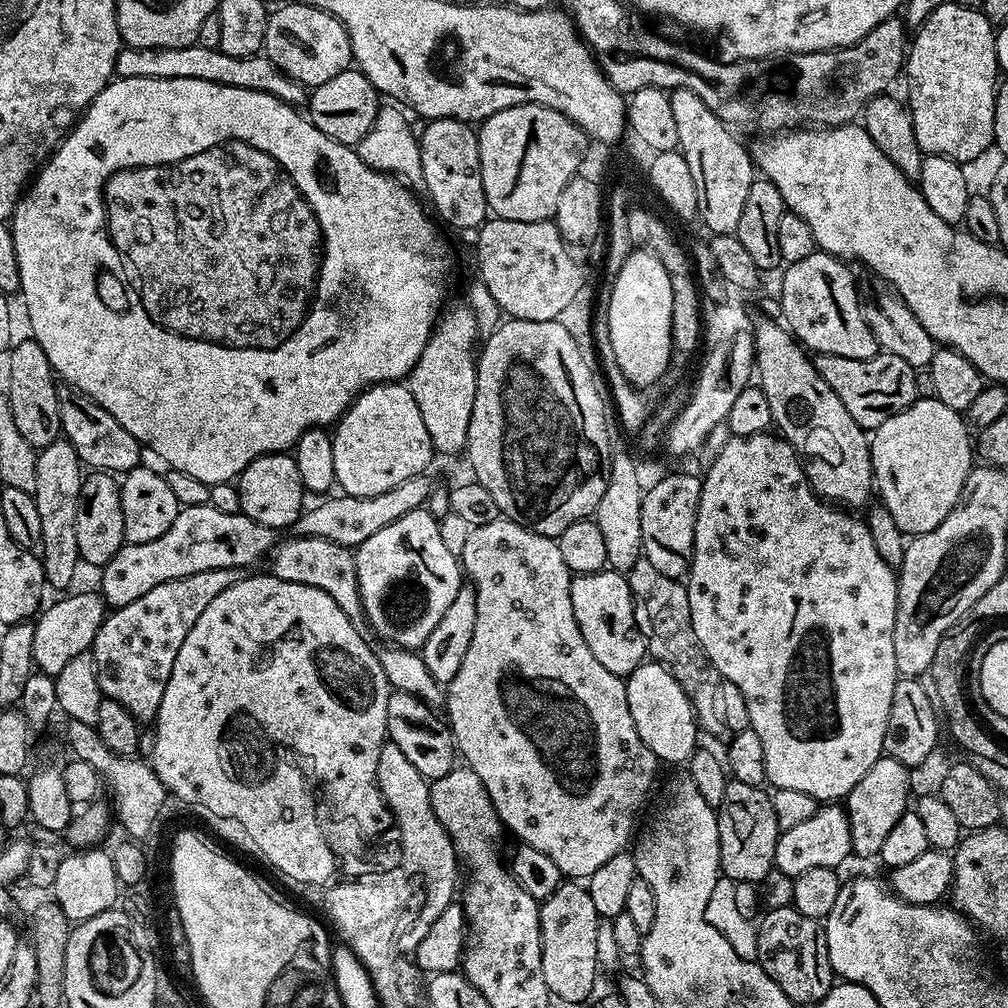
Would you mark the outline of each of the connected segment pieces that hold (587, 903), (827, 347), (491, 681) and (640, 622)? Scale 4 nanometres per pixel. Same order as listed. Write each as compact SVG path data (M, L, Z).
M561 882L554 890L554 894L550 894L540 904L540 941L542 942L542 978L546 978L546 986L549 993L553 997L556 996L560 1000L565 1000L568 1004L580 1004L592 991L596 988L596 972L598 973L598 965L596 959L598 958L598 922L602 917L598 914L598 910L594 910L594 901L591 900L587 887L580 882Z
M819 250L810 258L802 258L802 262L787 265L778 293L782 320L792 336L813 353L859 360L874 358L878 351L876 335L866 312L864 316L860 309L856 280L848 268L840 257Z
M497 518L494 522L486 522L485 524L475 525L471 529L472 532L464 540L464 549L459 549L458 559L462 565L462 572L465 577L468 576L476 590L476 621L474 622L474 638L470 638L470 650L466 650L466 657L462 662L461 670L455 674L455 678L446 688L444 708L448 710L446 715L448 725L452 729L452 737L456 743L457 753L465 762L465 765L482 780L482 784L486 786L488 797L491 798L496 812L499 815L501 823L514 835L520 844L529 844L534 846L534 850L542 850L542 854L546 854L546 858L550 858L550 862L554 862L554 866L558 866L561 874L568 878L587 878L594 874L594 870L598 870L598 866L603 866L610 858L614 858L614 854L625 851L629 847L628 839L632 836L632 827L636 824L636 815L640 812L640 807L644 804L644 799L648 796L648 791L652 788L652 783L656 780L656 767L658 761L653 752L646 746L646 742L642 742L642 738L638 738L638 730L634 730L634 718L630 718L630 702L626 702L626 683L621 677L610 674L610 670L606 670L606 666L602 666L602 662L598 662L598 658L594 658L594 654L590 654L590 646L586 646L586 638L582 638L582 630L578 630L578 622L574 622L574 606L570 606L570 586L572 585L573 573L566 566L565 560L562 559L562 550L559 543L553 537L543 536L537 532L532 532L528 528L523 528L520 524L516 524L513 520L507 518Z
M642 558L627 572L628 585L634 606L636 625L646 637L646 652L655 663L665 665L674 674L678 686L688 695L688 701L696 715L699 731L708 736L729 735L722 703L720 671L706 658L694 634L690 618L690 598L687 587L680 580L670 578L654 566L647 558Z

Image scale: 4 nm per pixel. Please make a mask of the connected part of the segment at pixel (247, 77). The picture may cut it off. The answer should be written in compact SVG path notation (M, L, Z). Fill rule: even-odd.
M194 43L181 48L150 46L149 48L121 47L116 59L115 75L119 78L198 78L202 82L225 84L244 90L258 90L276 97L277 100L293 106L300 106L306 100L306 88L268 59L267 55L257 54L246 58L234 58L221 52L219 48L207 48Z

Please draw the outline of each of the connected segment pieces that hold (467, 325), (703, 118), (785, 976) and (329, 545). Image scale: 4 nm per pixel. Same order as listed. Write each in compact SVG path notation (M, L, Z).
M468 305L447 307L437 319L430 339L408 375L408 385L422 413L432 447L446 458L463 453L468 444L470 414L473 413L477 390L476 347L479 336L476 313Z
M673 88L668 101L678 126L678 150L690 165L690 175L694 178L694 187L698 189L699 223L704 223L709 233L731 236L738 226L738 218L742 218L752 181L758 176L751 151L747 147L744 149L743 142L739 140L741 137L721 122L718 114L714 114L714 110L710 110L710 106L694 94L694 90Z
M793 906L769 908L763 914L765 916L759 917L756 929L756 963L762 966L762 970L766 970L766 974L770 974L770 978L774 978L774 982L778 982L778 986L782 986L786 998L793 1000L797 1006L815 1006L834 986L834 973L821 921L811 920L805 914L800 914Z
M289 535L288 540L280 540L272 552L271 575L282 578L286 582L298 582L306 586L314 586L334 598L350 618L350 622L358 630L358 634L367 637L370 628L364 616L364 606L360 601L360 579L356 573L356 558L353 549L343 548L334 542L326 542L326 538L310 538L309 536Z

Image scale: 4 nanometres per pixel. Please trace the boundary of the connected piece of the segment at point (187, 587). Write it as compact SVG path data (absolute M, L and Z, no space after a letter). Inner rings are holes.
M242 568L202 570L202 574L162 582L162 586L146 590L130 606L109 611L90 649L90 662L96 668L101 697L118 702L141 725L151 725L162 706L162 694L166 694L166 682L170 670L174 670L174 658L178 658L190 626L198 622L198 614L214 602L219 592L245 576Z

